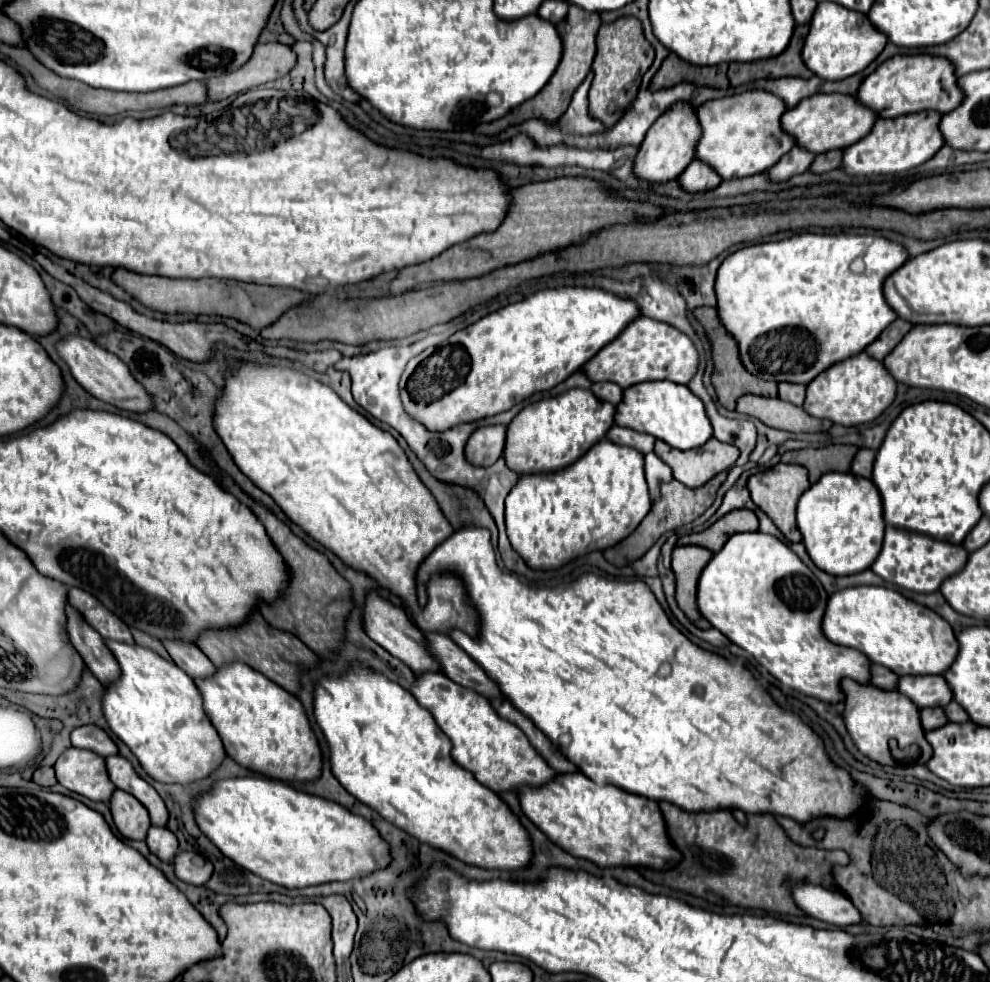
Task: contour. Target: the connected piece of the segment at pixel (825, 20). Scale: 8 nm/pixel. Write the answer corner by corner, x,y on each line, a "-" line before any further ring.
822,3
816,7
810,21
810,31
802,47
802,59
814,75
826,81
842,81
864,71
880,55
884,45
886,39
870,25
870,21
866,21
866,15
850,13
850,9
842,9
840,5

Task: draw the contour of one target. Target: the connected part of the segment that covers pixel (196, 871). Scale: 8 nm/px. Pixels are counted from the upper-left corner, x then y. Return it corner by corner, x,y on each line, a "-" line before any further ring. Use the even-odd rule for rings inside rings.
178,851
172,859
174,873
180,881
190,881
190,885
204,885
212,873
212,863
200,853

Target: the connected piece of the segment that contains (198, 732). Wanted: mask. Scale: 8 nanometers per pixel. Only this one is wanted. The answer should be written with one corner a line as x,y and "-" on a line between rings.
70,587
68,601
106,639
106,647
120,665
120,677
114,683
104,685
100,697
102,713
112,733
130,747
144,771
156,781
186,785
194,779
210,775
222,763
226,751
218,733
212,729
212,723
202,711
202,701
194,681
178,665
162,659
152,649
126,645
134,643
130,629
94,595
86,593
84,589

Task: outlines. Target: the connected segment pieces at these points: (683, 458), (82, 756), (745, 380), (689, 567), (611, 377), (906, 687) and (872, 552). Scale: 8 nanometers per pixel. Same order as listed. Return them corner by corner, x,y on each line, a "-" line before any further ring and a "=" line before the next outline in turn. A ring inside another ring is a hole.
710,439
706,445
692,451
678,451
664,441
656,441
654,453
672,469
674,479
686,487
702,487
716,473
726,471
738,459
738,447
=
70,747
58,757
54,769
56,779
62,787
92,801
106,803
116,789
116,785
108,777
104,759
92,751
=
698,307
694,309
694,315
698,317
698,321
704,325
710,341
712,341
712,357
714,357
714,377
712,383
716,387
718,393
718,401
728,409
734,411
736,409
736,401
742,395
754,393
754,395
762,395
762,397
778,397
778,383
776,381
764,381
752,373
746,371
746,367
740,361
740,351
738,351
738,343
736,339
728,333
728,329
722,325
716,307
=
674,547
672,571
676,577
676,603
684,615
698,627
708,627
696,607
696,583
700,571
712,559
712,551
702,547
=
640,317
638,321
632,321
618,339
614,339
594,359
590,359
588,365
584,365
584,371
592,381
612,381
618,383
622,389
628,389
636,383
658,379
688,385
698,371
698,363
700,353
686,333
662,321
=
906,675
898,679
896,691
912,699
918,709
946,707
952,701
952,691
942,675
=
824,473
806,493
802,493
796,509
798,529
802,533
802,543
814,565
830,575
852,575
866,571
882,549
884,521
882,521
882,499
876,485
870,479
854,477
854,473

